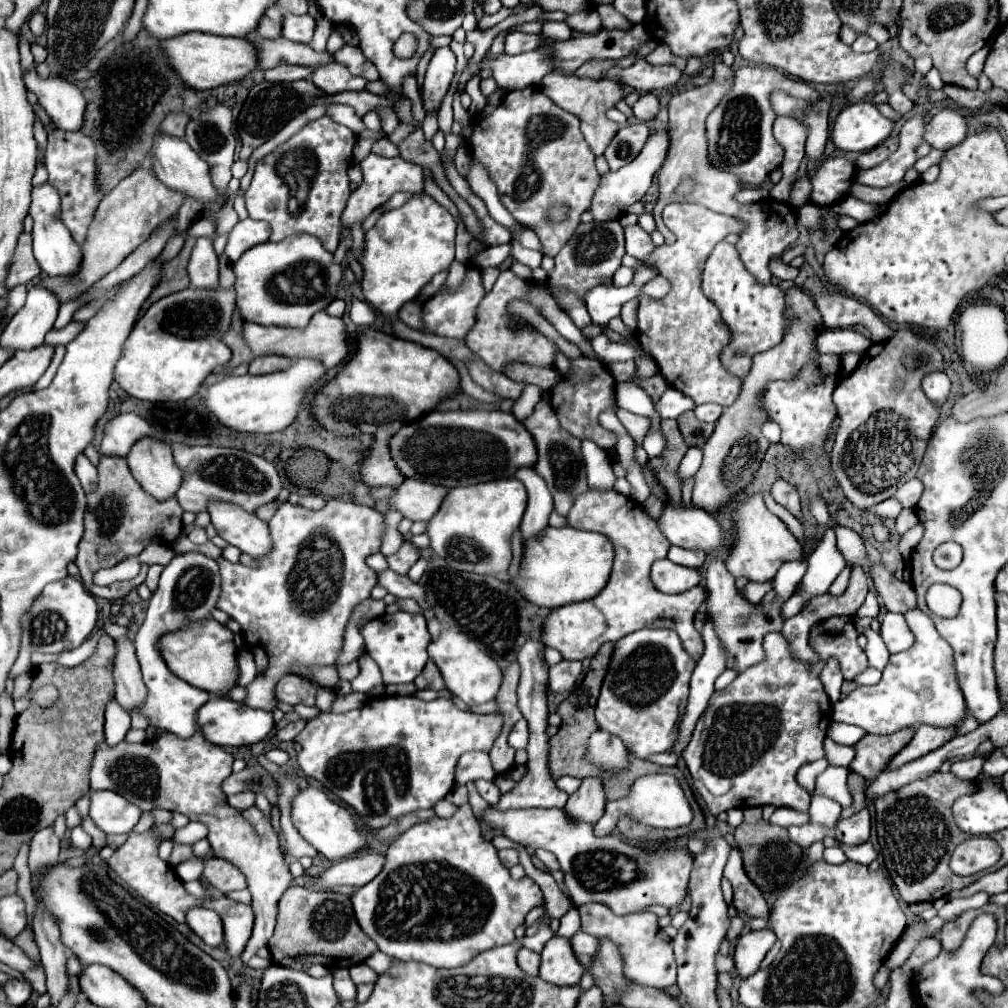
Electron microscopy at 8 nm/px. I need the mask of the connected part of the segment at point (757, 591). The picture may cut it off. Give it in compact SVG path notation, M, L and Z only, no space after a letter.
M748 583L746 585L746 597L750 599L750 603L760 603L762 597L772 589L772 583Z

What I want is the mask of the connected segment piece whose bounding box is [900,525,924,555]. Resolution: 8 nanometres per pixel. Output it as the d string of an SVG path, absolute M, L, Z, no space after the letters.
M916 525L916 527L912 527L908 533L904 533L904 535L902 535L902 541L900 541L900 553L904 555L908 549L916 547L918 541L922 539L922 535L924 535L924 527L922 527L922 525Z

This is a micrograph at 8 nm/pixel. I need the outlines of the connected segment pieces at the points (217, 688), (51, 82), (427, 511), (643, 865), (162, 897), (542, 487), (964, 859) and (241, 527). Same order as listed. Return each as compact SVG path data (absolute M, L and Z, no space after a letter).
M210 619L210 623L194 627L194 631L178 631L178 635L166 635L166 639L162 639L158 647L162 647L162 655L170 671L174 671L174 675L178 675L186 683L218 697L224 697L232 687L236 687L238 681L236 645L234 633L226 625L220 625L218 621Z
M34 63L24 73L24 83L26 83L28 91L32 91L38 97L38 103L46 109L46 113L50 115L50 119L56 123L58 129L80 131L86 101L74 83L70 83L62 77L42 79L36 73Z
M406 479L398 489L394 489L394 495L390 495L390 507L398 509L412 521L430 521L446 495L448 487L418 479Z
M486 807L482 821L492 823L494 829L502 829L502 835L510 841L530 847L546 849L556 855L562 865L564 881L576 907L582 903L606 903L614 913L626 915L642 911L648 905L678 907L684 901L688 889L688 871L692 869L692 855L684 849L676 849L670 843L648 853L626 843L620 835L598 839L590 823L570 823L564 811L558 809L496 809Z
M166 823L166 825L154 825L152 829L148 829L148 831L144 831L144 833L134 833L134 831L132 831L132 833L128 835L126 843L124 843L120 849L116 849L116 853L114 853L114 857L108 861L108 865L124 879L128 887L134 891L138 891L138 893L140 893L146 901L150 901L152 906L157 910L166 913L166 915L170 915L170 917L176 919L178 923L184 923L186 911L188 911L190 907L200 907L202 901L196 899L196 897L192 897L192 895L184 889L184 885L182 885L182 881L178 879L178 875L174 873L174 869L158 857L158 847L160 847L160 843L162 843L164 839L172 839L174 831L176 831L176 829L170 827L170 823Z
M530 467L518 469L514 477L520 479L528 491L528 507L520 525L522 541L536 539L548 527L548 517L552 513L552 495L546 487L546 481Z
M970 837L956 847L950 869L956 875L972 875L992 867L1000 859L1000 847L990 837Z
M210 503L208 511L218 535L230 545L242 549L242 553L252 557L266 557L272 551L268 523L258 519L254 513L226 503Z

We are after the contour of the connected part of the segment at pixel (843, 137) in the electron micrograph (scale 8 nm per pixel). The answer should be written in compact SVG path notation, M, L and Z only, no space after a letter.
M858 101L846 105L832 127L832 139L838 149L844 151L870 151L890 137L894 121L884 117L870 101Z

